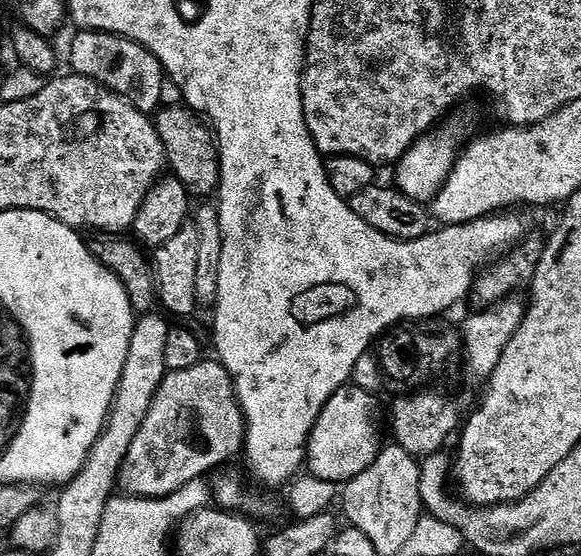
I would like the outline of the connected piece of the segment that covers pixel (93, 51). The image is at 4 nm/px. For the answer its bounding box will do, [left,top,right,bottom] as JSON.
[71,31,166,113]

